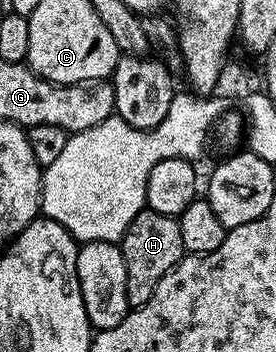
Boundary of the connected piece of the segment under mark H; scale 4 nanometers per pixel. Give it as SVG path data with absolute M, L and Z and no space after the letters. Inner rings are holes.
M144 208L129 224L121 239L125 260L125 292L128 307L145 304L153 296L153 288L161 284L161 276L168 274L185 257L178 217Z

